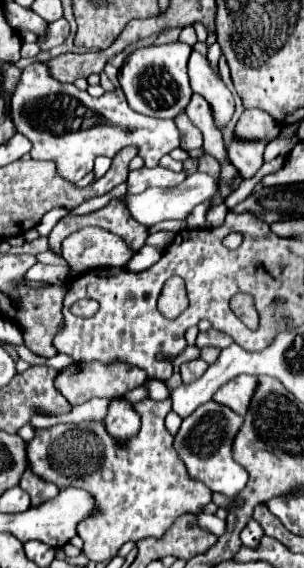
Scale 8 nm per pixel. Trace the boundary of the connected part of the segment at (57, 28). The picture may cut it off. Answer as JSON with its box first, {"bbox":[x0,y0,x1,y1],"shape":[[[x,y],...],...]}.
{"bbox":[38,17,70,51],"shape":[[[62,17],[62,19],[50,23],[48,37],[46,37],[44,41],[38,39],[38,45],[42,47],[42,51],[48,51],[48,49],[50,49],[50,43],[62,43],[62,41],[66,41],[68,35],[70,35],[70,25],[68,25],[68,21]]]}

